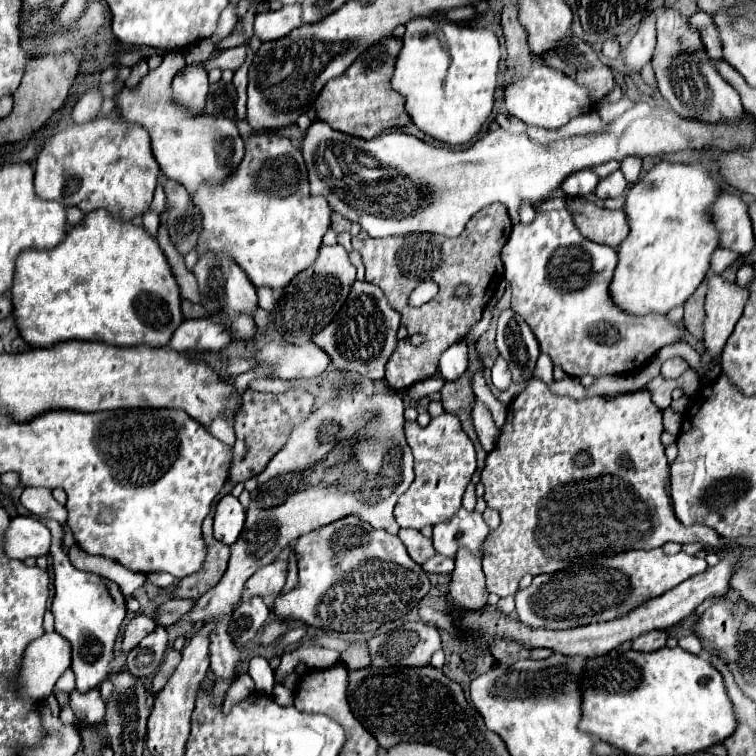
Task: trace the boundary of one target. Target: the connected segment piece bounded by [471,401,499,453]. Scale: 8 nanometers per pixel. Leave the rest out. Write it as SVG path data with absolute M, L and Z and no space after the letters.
M479 401L475 403L471 417L473 417L473 425L475 425L475 431L477 431L477 437L479 437L481 445L483 445L483 449L489 453L495 447L495 441L499 439L499 429L495 427L493 417L485 409L485 405L479 403Z

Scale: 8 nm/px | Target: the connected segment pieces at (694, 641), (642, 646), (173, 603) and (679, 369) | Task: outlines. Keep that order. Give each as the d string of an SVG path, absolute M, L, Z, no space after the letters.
M697 635L681 637L681 639L679 639L679 647L683 647L687 653L693 653L693 655L701 655L701 649L703 649Z
M649 631L633 641L633 649L649 653L665 647L665 641L667 641L667 631Z
M169 599L167 603L159 605L157 607L157 613L155 613L155 621L163 627L169 627L173 623L177 623L177 619L181 615L185 615L191 607L193 607L195 601L191 599Z
M673 357L673 359L667 359L663 365L661 365L661 375L683 375L687 371L687 361L681 359L681 357Z

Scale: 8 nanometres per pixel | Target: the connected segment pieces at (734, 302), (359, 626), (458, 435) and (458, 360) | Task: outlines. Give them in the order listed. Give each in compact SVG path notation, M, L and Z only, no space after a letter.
M719 275L709 277L709 289L705 299L705 319L703 319L703 345L707 353L715 359L721 355L735 323L739 321L747 289L737 283L727 283Z
M347 515L347 519L337 519L335 523L299 537L295 543L295 555L299 583L293 591L275 599L273 611L281 619L303 621L325 631L377 631L381 625L405 617L431 589L429 575L421 569L421 565L413 563L401 539L387 531L369 527L369 523L363 523L357 515Z
M451 413L433 417L427 427L419 427L417 421L405 419L405 437L415 455L415 481L399 497L395 505L395 519L399 527L421 531L425 525L437 525L451 519L451 515L455 515L461 507L461 497L477 469L475 447L463 431L459 417Z
M463 341L449 347L439 359L439 373L445 381L459 379L467 369L467 345Z

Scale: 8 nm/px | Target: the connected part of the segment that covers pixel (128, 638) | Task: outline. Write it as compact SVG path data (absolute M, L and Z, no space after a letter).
M137 615L137 617L133 617L133 619L127 623L125 631L123 631L123 645L121 645L123 653L129 653L129 651L131 651L145 635L149 635L153 629L155 629L155 621L153 621L151 617L147 617L147 615Z

